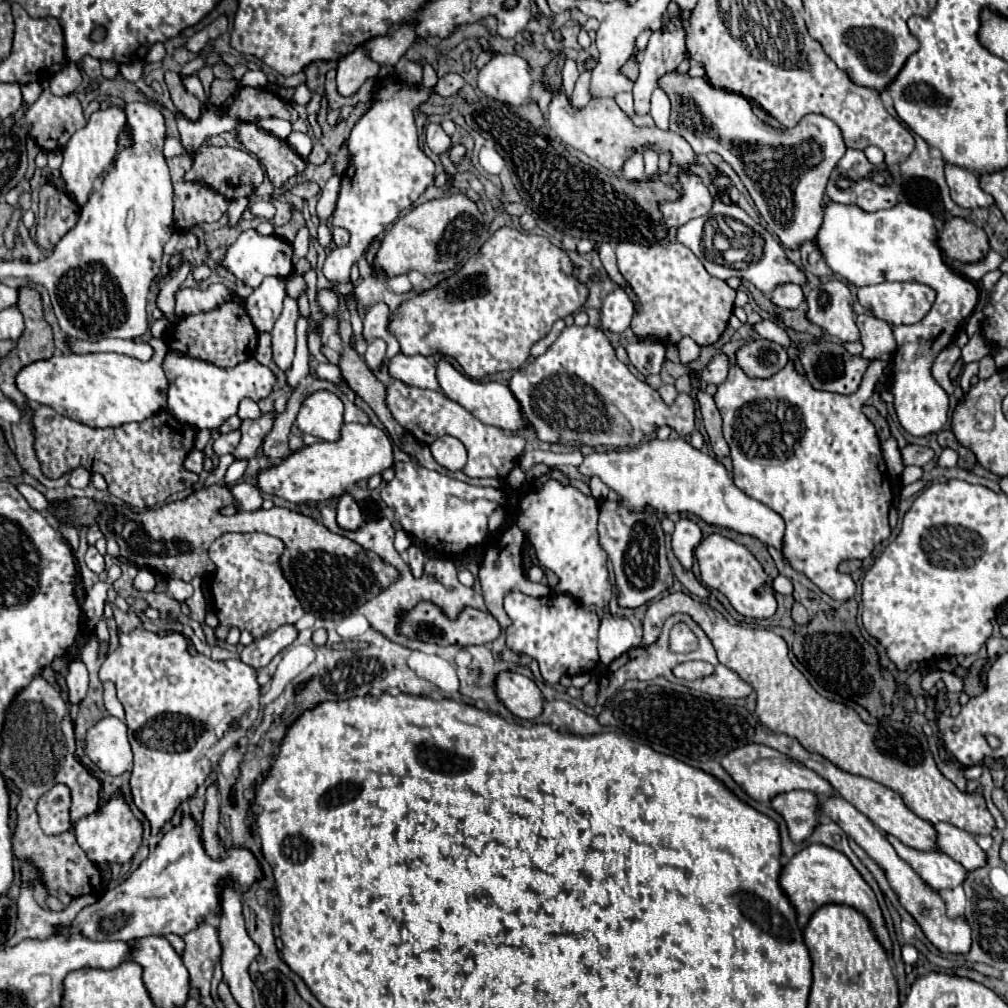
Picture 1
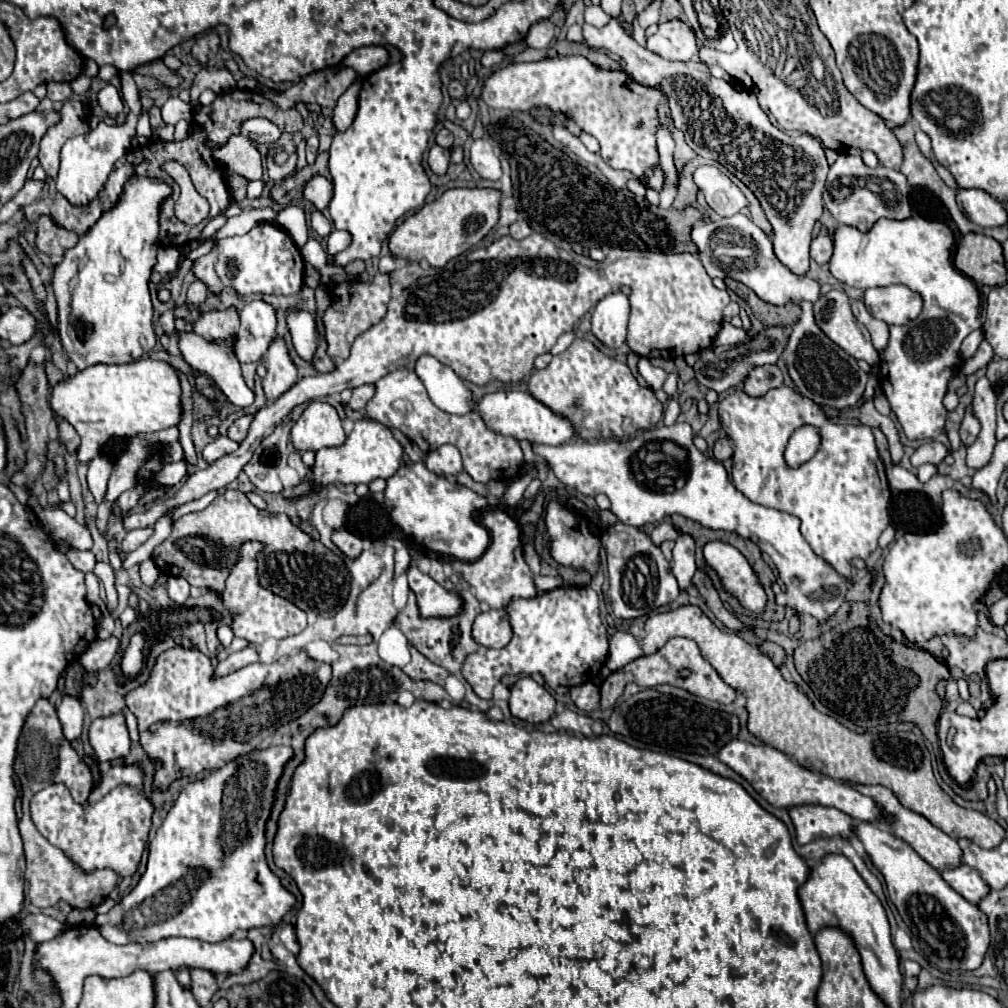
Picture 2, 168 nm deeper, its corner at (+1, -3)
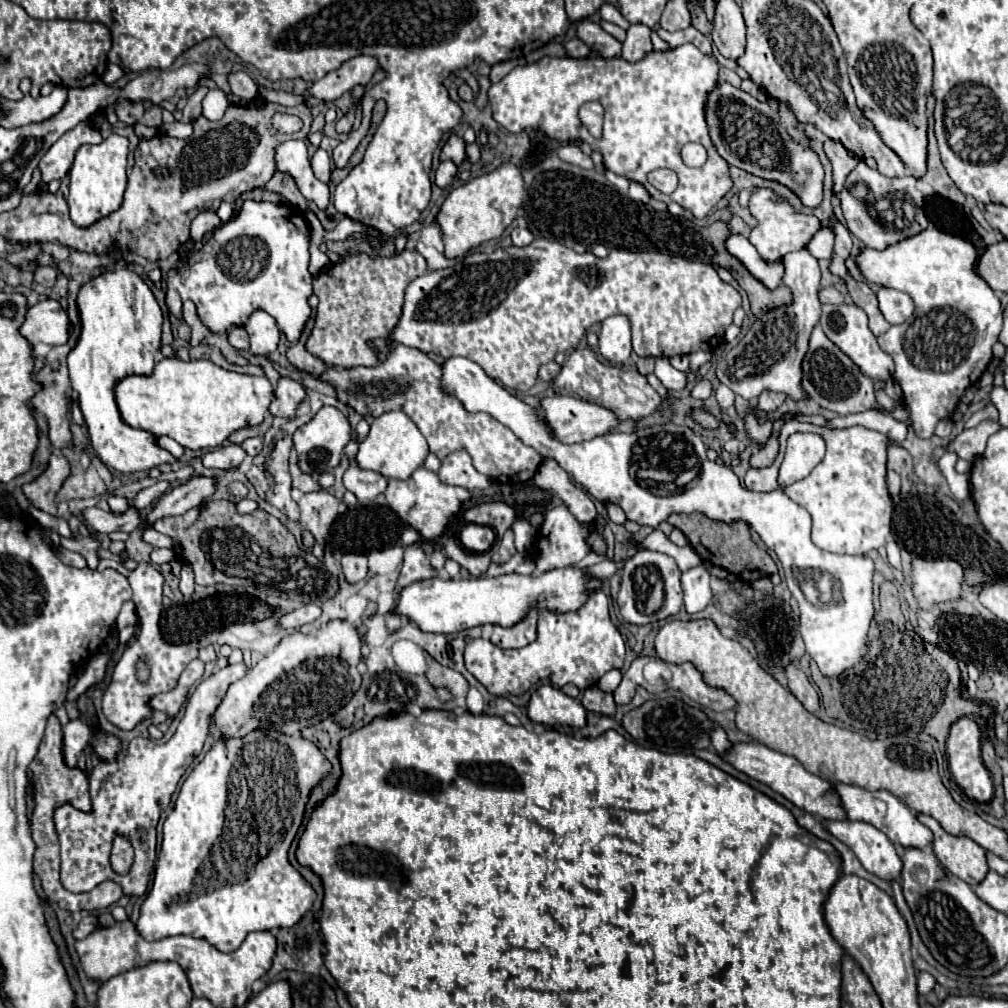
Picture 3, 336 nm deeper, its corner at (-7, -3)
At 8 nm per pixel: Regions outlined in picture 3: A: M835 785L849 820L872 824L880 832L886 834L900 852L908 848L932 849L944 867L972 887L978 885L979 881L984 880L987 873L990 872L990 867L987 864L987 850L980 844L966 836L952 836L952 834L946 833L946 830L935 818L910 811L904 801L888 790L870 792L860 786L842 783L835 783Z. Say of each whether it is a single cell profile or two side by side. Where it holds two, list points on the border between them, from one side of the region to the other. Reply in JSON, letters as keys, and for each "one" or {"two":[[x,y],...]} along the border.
{"A":{"two":[[917,813],[916,816],[932,832],[931,848]]}}

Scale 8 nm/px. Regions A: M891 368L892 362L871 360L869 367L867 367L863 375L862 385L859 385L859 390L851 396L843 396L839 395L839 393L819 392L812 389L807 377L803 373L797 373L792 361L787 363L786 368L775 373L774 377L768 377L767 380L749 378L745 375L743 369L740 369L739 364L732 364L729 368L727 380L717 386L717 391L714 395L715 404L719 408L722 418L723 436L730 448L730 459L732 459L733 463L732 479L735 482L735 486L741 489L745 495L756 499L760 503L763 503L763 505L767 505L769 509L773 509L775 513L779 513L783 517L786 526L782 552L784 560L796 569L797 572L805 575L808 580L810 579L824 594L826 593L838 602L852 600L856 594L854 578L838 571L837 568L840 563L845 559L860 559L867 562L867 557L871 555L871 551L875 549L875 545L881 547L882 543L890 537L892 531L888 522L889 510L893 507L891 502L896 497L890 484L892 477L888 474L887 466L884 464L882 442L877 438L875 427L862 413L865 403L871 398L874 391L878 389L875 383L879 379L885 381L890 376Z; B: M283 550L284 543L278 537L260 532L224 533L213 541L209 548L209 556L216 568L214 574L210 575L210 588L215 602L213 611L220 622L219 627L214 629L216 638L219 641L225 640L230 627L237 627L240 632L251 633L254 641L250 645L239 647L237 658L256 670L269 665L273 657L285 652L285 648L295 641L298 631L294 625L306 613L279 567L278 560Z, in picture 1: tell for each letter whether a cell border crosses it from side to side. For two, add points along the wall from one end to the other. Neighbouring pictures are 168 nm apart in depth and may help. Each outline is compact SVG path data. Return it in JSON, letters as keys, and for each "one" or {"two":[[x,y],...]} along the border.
{"A":"one","B":{"two":[[293,625],[283,624],[273,631],[254,639]]}}

